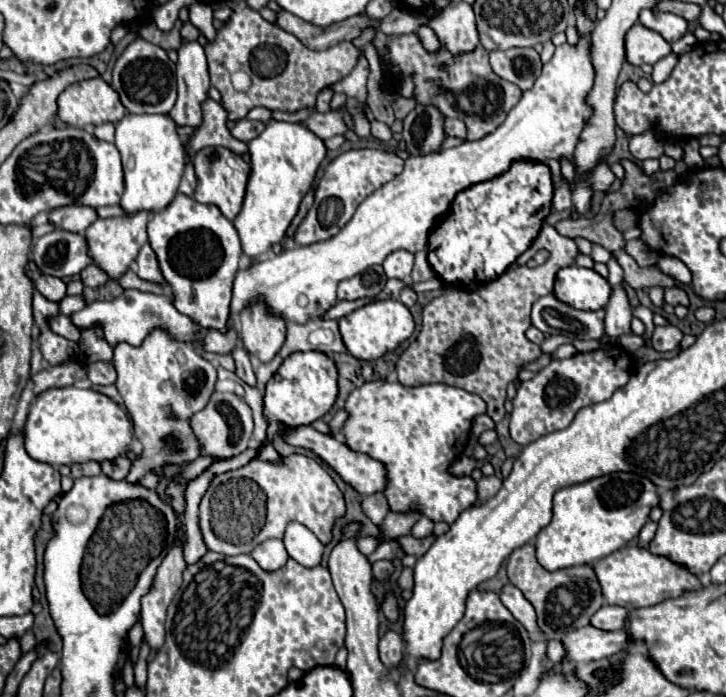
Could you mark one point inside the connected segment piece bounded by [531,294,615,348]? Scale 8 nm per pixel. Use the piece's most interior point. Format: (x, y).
(551, 316)

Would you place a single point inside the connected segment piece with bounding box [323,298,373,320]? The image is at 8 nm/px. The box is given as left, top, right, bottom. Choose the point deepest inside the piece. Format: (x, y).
(341, 309)

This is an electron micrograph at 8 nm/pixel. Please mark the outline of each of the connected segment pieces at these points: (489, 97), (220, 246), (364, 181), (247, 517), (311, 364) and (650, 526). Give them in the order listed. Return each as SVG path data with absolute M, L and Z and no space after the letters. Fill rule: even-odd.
M377 32L375 46L379 52L387 48L387 62L391 62L391 74L395 76L413 76L415 78L415 96L411 100L397 98L393 102L395 116L407 116L417 104L435 104L443 114L453 114L455 118L467 124L467 140L481 140L491 134L507 116L507 112L521 100L521 90L515 84L501 80L489 66L489 52L479 46L475 52L453 58L443 46L437 54L429 54L417 34L407 36L385 36Z
M177 194L165 210L151 216L147 234L151 248L159 258L163 276L175 296L175 308L205 328L225 332L233 278L243 254L233 222L227 220L219 208Z
M363 148L363 150L349 150L349 152L339 154L333 162L329 162L325 166L325 174L317 184L315 204L305 214L305 218L301 220L301 224L297 226L297 230L293 234L295 244L307 246L307 244L323 242L323 240L329 240L331 236L335 236L339 232L337 226L343 228L355 214L357 206L369 194L373 194L383 184L393 180L401 170L403 170L403 160L399 156L383 152L383 150Z
M291 454L277 462L251 460L237 470L217 474L199 504L203 542L207 550L221 554L251 554L261 542L283 538L289 522L307 526L327 546L333 526L341 516L345 516L341 490L327 470L303 454Z
M295 352L271 376L265 390L265 414L269 418L269 436L311 424L323 418L337 398L337 368L323 352Z
M647 522L647 524L641 528L641 532L639 532L637 546L647 548L647 544L649 544L649 542L653 540L653 536L655 536L655 528L657 528L657 524L655 524L655 522Z

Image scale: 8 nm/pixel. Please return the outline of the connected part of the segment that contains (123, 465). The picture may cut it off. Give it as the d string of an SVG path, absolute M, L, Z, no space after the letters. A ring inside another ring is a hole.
M123 454L123 456L117 456L115 460L105 460L105 462L101 462L101 468L103 468L103 474L107 474L109 478L121 480L121 478L127 476L127 472L129 472L129 468L131 468L131 460L129 460L127 454Z

